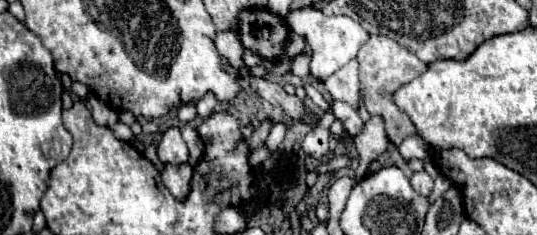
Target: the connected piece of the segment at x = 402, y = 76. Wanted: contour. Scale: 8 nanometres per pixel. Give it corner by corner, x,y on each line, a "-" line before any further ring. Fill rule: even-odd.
370,36
358,50
358,62
360,62
360,92
364,98
364,106
372,116
384,118
386,134
388,134
390,142
400,146
400,142
406,136
414,136
418,132
416,132
412,120
408,118
408,114
394,104
392,96
400,86
408,84
410,80
414,80
416,76
426,72
428,66
418,56
414,56
410,50
402,48
396,40
390,40
386,36

